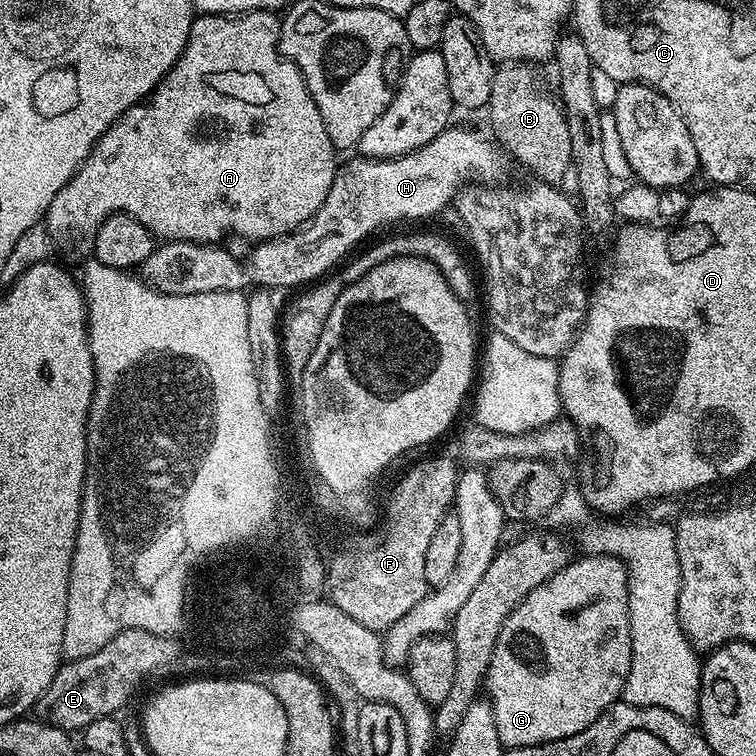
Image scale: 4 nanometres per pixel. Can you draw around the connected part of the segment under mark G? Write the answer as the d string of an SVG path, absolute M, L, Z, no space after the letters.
M581 555L581 560L573 559L558 574L554 574L542 586L530 590L521 604L513 608L506 618L502 630L496 639L494 654L490 658L486 677L486 699L494 710L494 726L498 726L498 738L505 749L525 748L535 744L549 744L562 738L570 738L570 734L578 734L590 726L611 704L623 697L626 678L630 674L630 614L628 613L628 569L624 563L613 556Z

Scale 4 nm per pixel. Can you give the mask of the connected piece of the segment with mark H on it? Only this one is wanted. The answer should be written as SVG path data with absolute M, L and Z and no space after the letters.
M449 126L442 134L438 134L438 138L426 142L426 146L405 156L396 156L392 160L355 158L356 160L350 161L349 164L341 163L330 186L330 194L326 194L326 202L322 202L322 206L303 228L289 232L287 236L278 236L275 240L259 241L243 258L237 253L229 252L227 247L219 243L195 244L185 240L160 242L150 254L150 258L146 258L146 262L140 264L138 275L145 284L155 288L157 292L166 292L171 296L185 296L199 292L202 294L244 292L251 289L253 285L269 290L277 290L276 288L296 290L301 286L311 285L329 275L349 254L355 253L357 251L355 248L360 243L363 245L369 238L380 234L375 232L380 232L383 228L398 223L399 220L424 220L427 216L438 215L447 204L449 207L455 201L457 192L473 182L480 186L495 185L499 181L496 179L504 172L506 156L487 135L485 136L472 128Z

